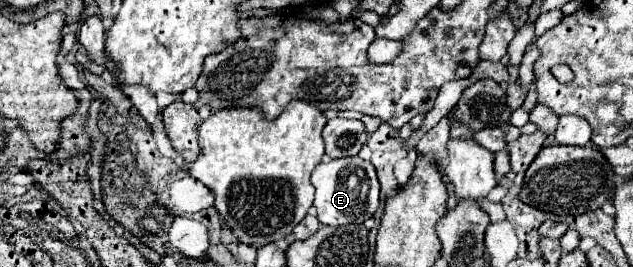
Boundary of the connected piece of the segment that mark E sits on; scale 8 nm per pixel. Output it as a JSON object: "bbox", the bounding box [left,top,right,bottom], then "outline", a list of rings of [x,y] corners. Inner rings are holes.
{"bbox":[311,157,379,227],"outline":[[[359,157],[329,159],[315,167],[311,175],[315,191],[313,207],[317,209],[317,219],[329,227],[341,227],[349,223],[365,223],[379,209],[379,181],[375,167]]]}

